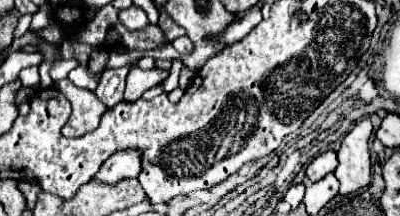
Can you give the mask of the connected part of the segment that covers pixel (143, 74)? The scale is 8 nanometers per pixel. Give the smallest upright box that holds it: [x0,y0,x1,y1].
[125,66,169,102]

